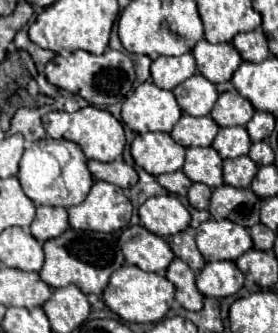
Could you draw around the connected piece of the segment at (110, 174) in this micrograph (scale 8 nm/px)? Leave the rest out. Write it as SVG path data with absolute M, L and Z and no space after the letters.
M122 158L108 162L108 164L88 160L88 170L92 172L94 180L104 180L104 182L116 184L120 188L132 188L138 182L136 170L132 166L128 166Z

